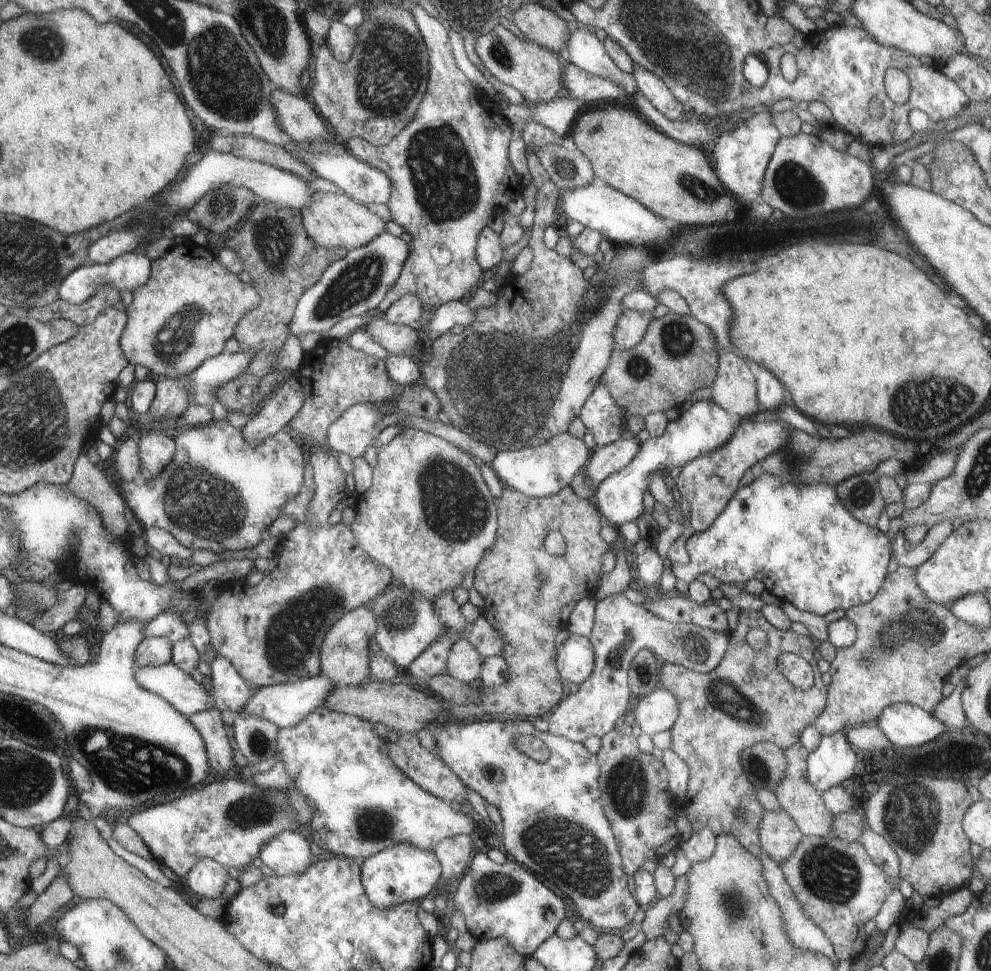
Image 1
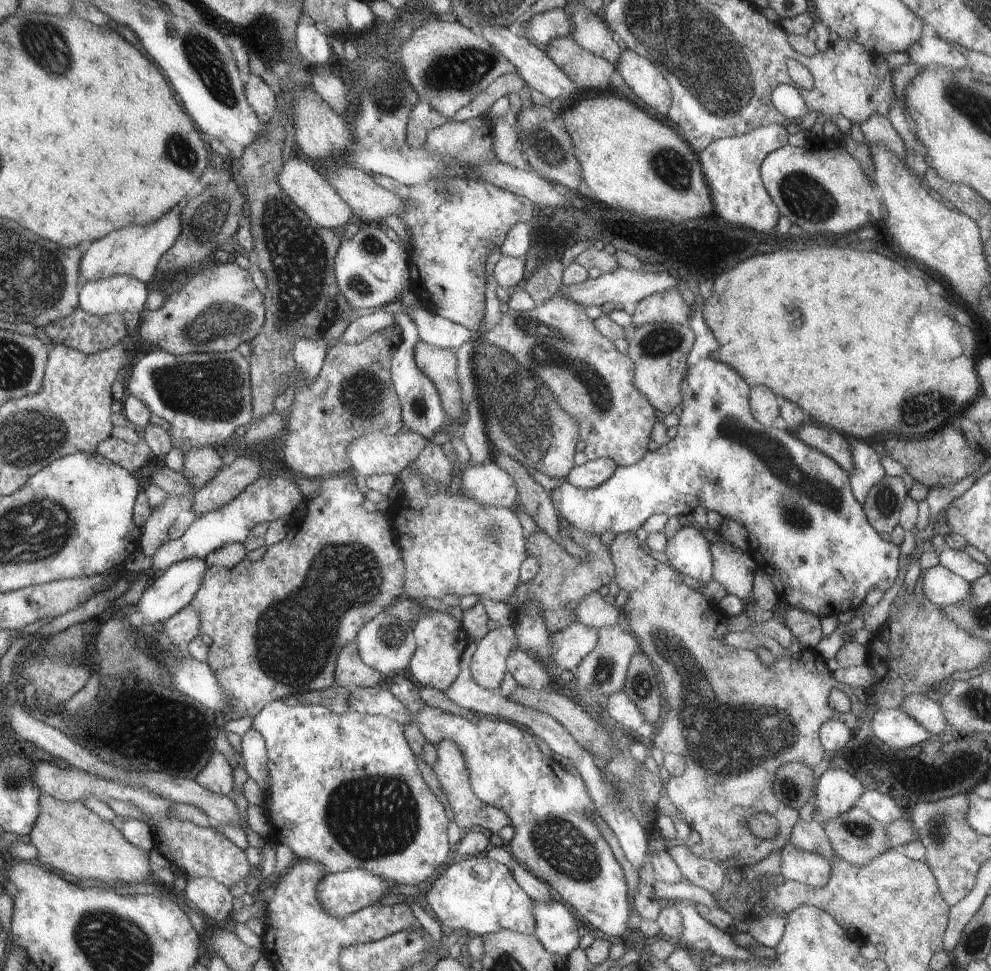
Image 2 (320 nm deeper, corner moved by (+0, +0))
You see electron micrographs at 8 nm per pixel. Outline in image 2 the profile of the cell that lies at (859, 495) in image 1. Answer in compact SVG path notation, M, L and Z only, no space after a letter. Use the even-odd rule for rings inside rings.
M884 476L870 489L862 505L868 522L878 533L891 533L898 525L908 490L900 477Z

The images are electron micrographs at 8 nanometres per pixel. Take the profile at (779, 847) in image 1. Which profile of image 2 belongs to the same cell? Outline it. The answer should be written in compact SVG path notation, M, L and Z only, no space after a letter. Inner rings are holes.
M786 844L781 854L781 878L824 888L830 880L831 864L822 855L809 853Z

